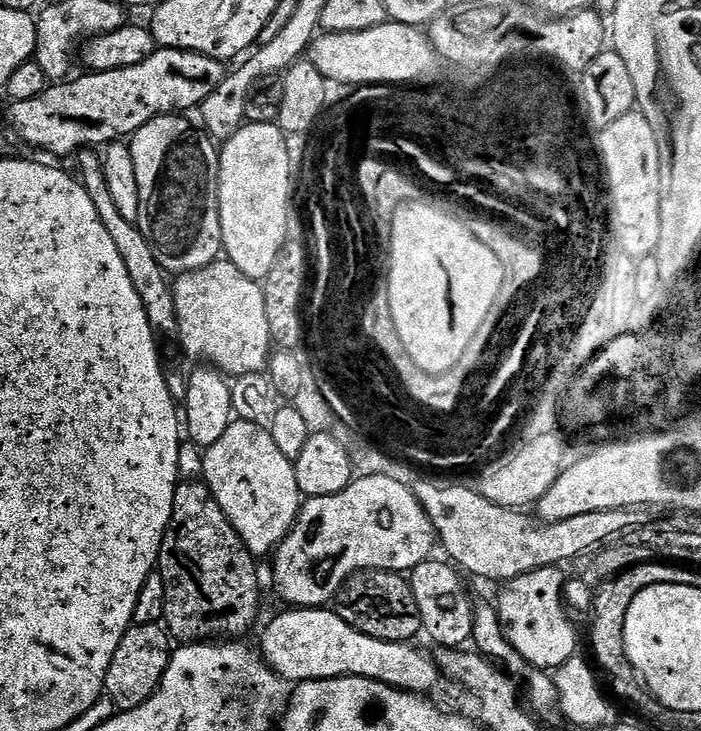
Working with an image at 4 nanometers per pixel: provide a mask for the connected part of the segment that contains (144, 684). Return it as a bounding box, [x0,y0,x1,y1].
[104,624,173,712]

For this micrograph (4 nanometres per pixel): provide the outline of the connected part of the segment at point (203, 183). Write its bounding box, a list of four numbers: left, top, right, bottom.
[130,114,224,274]

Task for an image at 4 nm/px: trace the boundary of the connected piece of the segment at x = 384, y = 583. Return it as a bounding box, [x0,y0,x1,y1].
[334,572,422,644]

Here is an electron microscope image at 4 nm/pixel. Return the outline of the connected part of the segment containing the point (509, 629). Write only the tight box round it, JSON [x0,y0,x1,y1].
[495,567,577,670]

